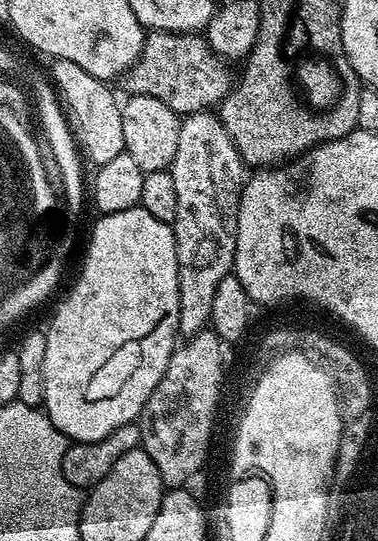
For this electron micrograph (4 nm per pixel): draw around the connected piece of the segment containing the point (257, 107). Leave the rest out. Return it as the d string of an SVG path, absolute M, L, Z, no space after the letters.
M258 35L252 52L243 64L244 72L241 75L239 72L232 90L218 104L218 114L226 133L230 133L241 159L252 169L268 169L273 165L283 164L311 151L319 144L329 143L331 139L341 139L356 127L358 117L360 91L356 87L356 72L352 70L348 59L341 57L336 51L331 51L328 55L338 73L339 84L347 92L340 105L342 123L320 122L317 118L308 118L295 108L290 86L297 78L294 63L280 63L280 47L264 47L264 43L268 43L268 35Z

